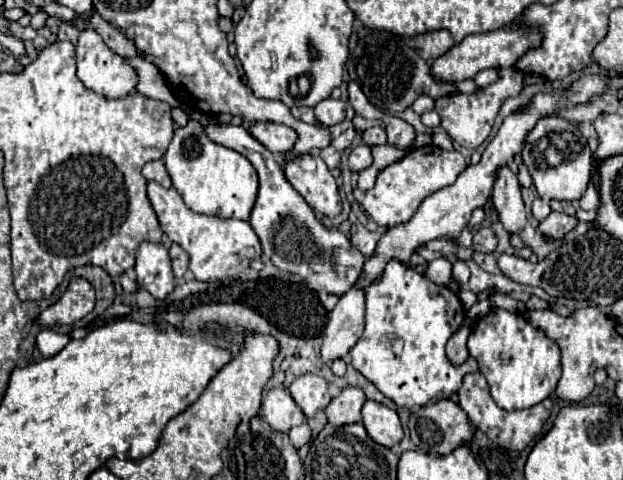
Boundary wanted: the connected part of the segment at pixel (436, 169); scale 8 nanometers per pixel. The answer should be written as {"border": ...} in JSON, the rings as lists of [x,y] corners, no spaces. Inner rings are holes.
{"border":[[[435,144],[413,148],[401,160],[385,166],[377,174],[375,186],[371,190],[367,190],[367,192],[355,190],[355,198],[363,204],[367,214],[379,226],[391,228],[391,226],[397,226],[397,224],[409,220],[415,214],[415,210],[419,208],[419,204],[423,202],[425,196],[453,184],[457,180],[457,176],[465,170],[465,166],[467,166],[467,162],[457,150],[445,152],[445,150],[437,148]]]}

